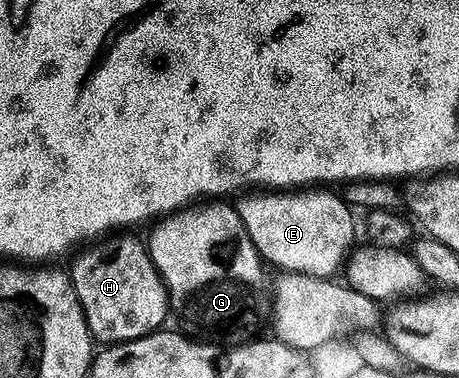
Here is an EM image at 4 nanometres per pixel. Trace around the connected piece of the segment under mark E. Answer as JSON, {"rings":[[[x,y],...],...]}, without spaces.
{"rings":[[[304,188],[299,192],[248,192],[241,202],[235,203],[236,211],[246,224],[254,248],[258,248],[265,263],[281,266],[280,270],[293,274],[308,274],[310,277],[331,279],[341,273],[356,238],[356,226],[352,223],[353,207],[339,193],[331,194],[328,188]]]}

